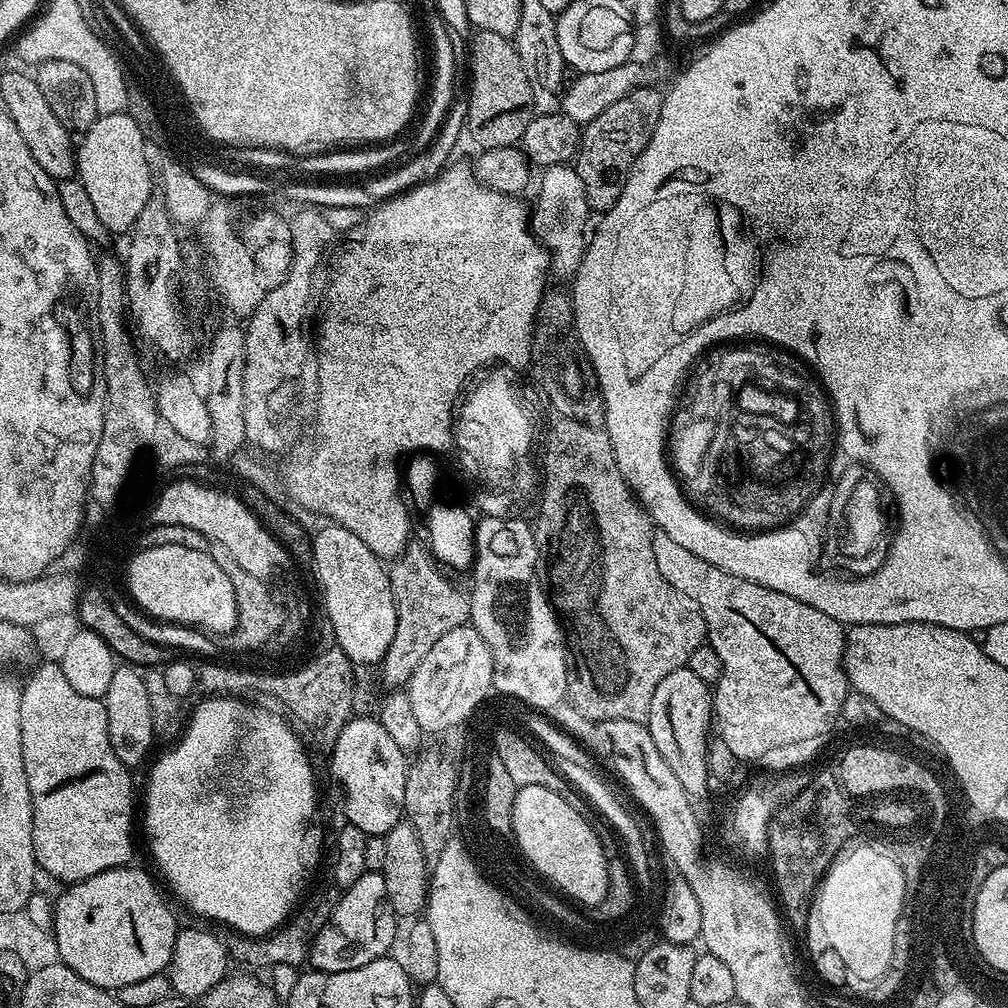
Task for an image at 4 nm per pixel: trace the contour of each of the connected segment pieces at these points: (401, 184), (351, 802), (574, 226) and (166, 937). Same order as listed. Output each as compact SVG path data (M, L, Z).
M456 86L453 90L452 104L445 114L444 120L440 124L433 140L430 141L427 147L417 151L417 156L413 160L405 162L401 168L396 168L393 172L388 172L385 176L373 175L373 180L368 180L365 184L352 184L349 188L345 187L342 192L342 204L346 209L360 208L363 204L367 206L375 205L377 202L383 202L390 196L399 196L400 193L408 191L409 188L414 188L418 184L423 184L424 181L432 179L439 175L445 168L448 167L453 159L452 151L456 148L456 143L460 140L460 132L465 131L466 121L468 119L468 90L464 86Z
M357 715L352 718L344 725L344 728L340 730L340 736L337 737L334 744L330 748L332 753L332 772L340 779L340 784L344 787L344 812L347 823L354 825L358 830L362 830L365 836L382 836L385 837L388 831L394 827L394 825L401 823L402 817L404 816L404 795L406 794L406 774L408 773L408 764L404 756L406 756L405 749L398 746L398 742L394 742L394 738L390 738L390 734L386 734L386 730L381 726L379 719L373 718L372 720L368 716Z
M563 163L563 164L555 164L552 167L545 167L543 169L542 174L544 177L540 180L540 189L536 192L536 205L531 205L530 208L530 227L532 230L532 235L536 237L537 240L540 241L541 245L546 249L549 257L550 257L550 268L553 273L556 272L560 276L568 276L567 278L575 277L576 271L580 269L580 263L582 262L582 258L584 257L584 250L586 247L586 237L590 232L590 224L588 228L588 215L590 215L590 209L588 206L588 195L584 192L584 187L582 186L582 178L578 176L576 173L575 167L571 163Z
M132 867L111 868L65 887L65 892L56 900L56 917L50 923L56 937L59 963L74 970L86 982L105 990L118 990L130 982L161 975L172 960L178 931L176 916L160 897L155 882L146 873Z

